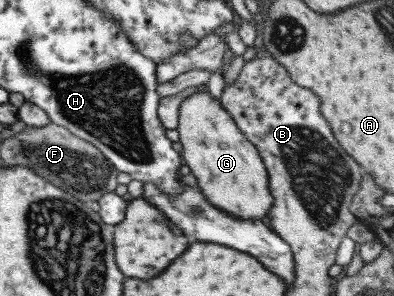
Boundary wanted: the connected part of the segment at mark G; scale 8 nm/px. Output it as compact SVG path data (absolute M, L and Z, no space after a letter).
M199 91L187 97L180 107L179 127L184 146L183 157L186 164L195 174L206 199L217 208L239 216L242 219L265 220L271 208L273 197L268 187L268 172L258 150L239 130L232 114L215 99L209 91Z

